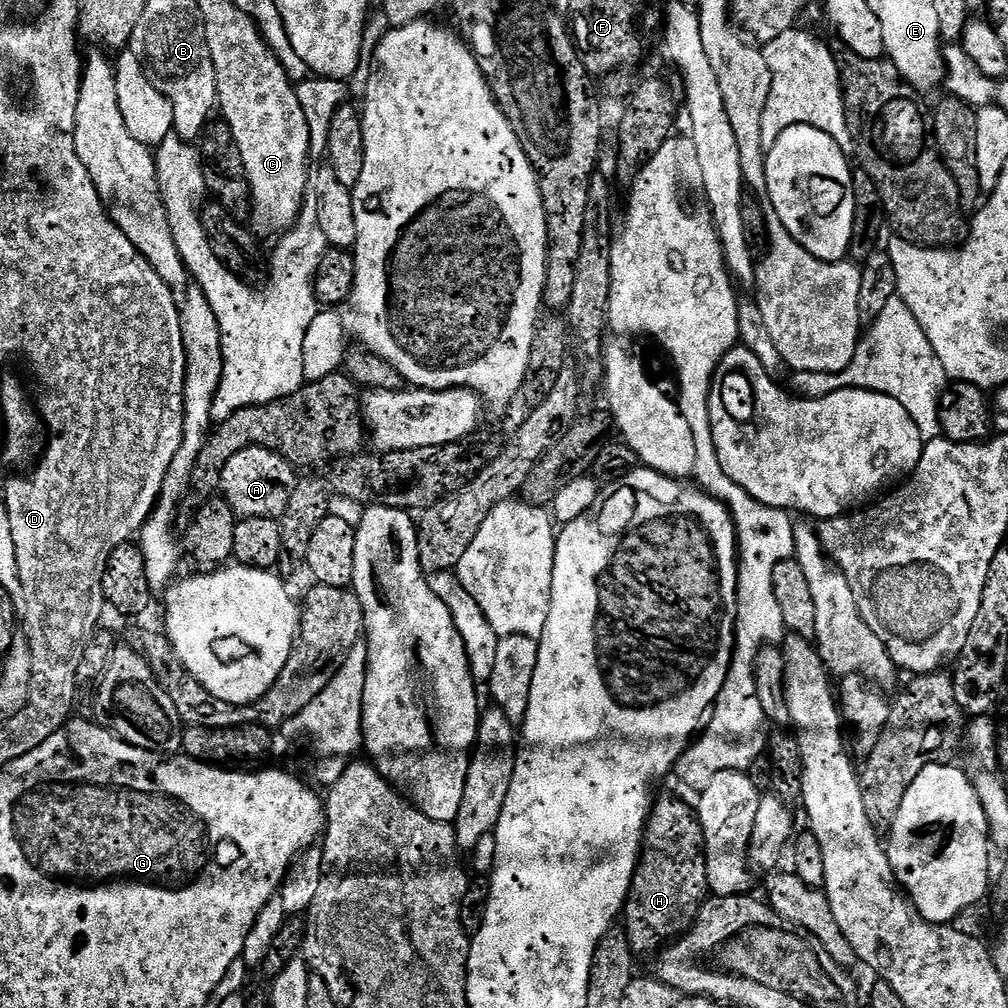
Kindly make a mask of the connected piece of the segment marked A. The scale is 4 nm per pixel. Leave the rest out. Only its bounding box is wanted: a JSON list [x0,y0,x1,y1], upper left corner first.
[219,448,298,518]

